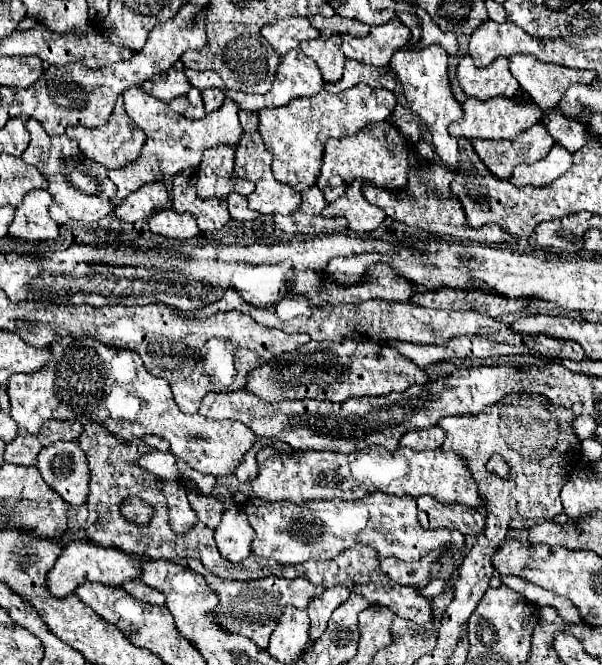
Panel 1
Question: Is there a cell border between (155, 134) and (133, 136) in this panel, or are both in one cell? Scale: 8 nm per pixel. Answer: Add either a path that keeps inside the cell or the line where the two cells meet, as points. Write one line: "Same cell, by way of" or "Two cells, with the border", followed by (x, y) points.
Two cells, with the border (109, 171), (123, 168), (136, 160), (146, 141), (144, 129), (141, 129), (140, 125), (133, 123), (133, 120), (127, 115), (123, 99)

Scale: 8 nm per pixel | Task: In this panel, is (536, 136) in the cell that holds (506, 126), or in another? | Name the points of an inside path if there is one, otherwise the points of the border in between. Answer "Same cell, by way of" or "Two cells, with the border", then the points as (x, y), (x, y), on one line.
Two cells, with the border (472, 141), (477, 139), (512, 140), (512, 138), (516, 138), (516, 136), (519, 136), (522, 132), (525, 132), (540, 121)

